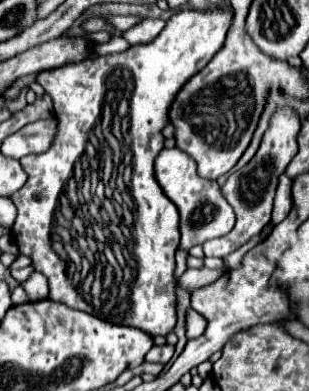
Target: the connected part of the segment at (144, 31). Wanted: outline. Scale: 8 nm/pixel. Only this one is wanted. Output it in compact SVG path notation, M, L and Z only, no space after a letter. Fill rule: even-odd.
M141 19L137 25L133 25L131 29L123 31L123 37L131 45L135 45L135 43L147 43L147 41L153 41L163 27L165 27L163 19Z

